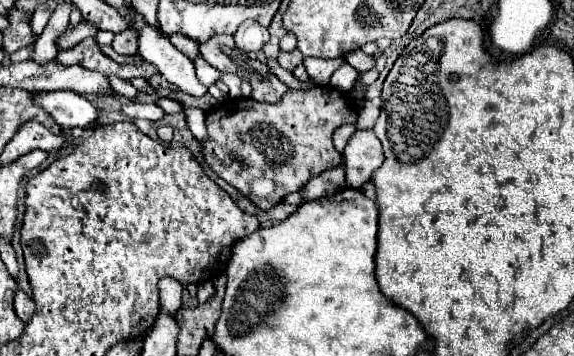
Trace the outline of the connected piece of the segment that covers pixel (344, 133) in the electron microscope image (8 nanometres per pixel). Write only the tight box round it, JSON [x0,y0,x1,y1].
[332,125,356,153]

